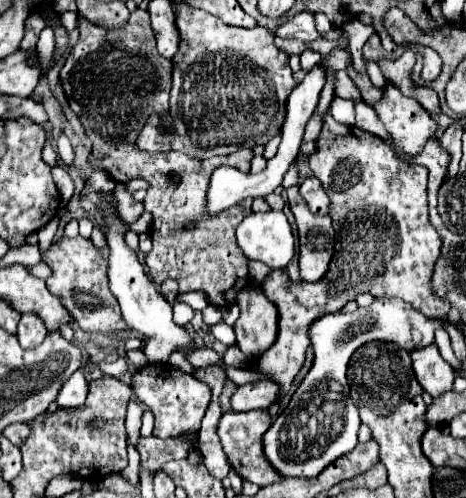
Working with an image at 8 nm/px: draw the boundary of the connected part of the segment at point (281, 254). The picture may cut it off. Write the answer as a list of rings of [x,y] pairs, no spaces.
[[[267,211],[267,213],[247,215],[237,227],[237,243],[243,249],[247,259],[261,261],[261,263],[269,265],[271,269],[277,269],[277,267],[285,269],[295,251],[295,237],[293,237],[291,225],[283,211]]]

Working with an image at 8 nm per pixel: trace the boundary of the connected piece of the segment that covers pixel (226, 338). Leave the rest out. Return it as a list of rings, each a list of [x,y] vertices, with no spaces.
[[[217,323],[217,325],[209,327],[209,331],[211,331],[211,335],[213,335],[217,341],[221,341],[221,343],[225,343],[225,345],[233,345],[233,343],[235,343],[235,331],[233,331],[229,325],[225,325],[225,323]]]

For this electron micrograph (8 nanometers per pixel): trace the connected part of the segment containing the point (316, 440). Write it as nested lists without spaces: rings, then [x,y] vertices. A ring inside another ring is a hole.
[[[375,299],[371,307],[363,309],[359,307],[353,313],[331,313],[321,317],[317,323],[313,323],[311,329],[311,345],[315,349],[315,361],[303,383],[293,393],[289,405],[285,411],[275,419],[275,423],[265,433],[265,455],[273,467],[283,477],[315,477],[319,475],[329,463],[333,463],[337,457],[349,453],[357,445],[357,431],[361,425],[357,407],[351,403],[349,397],[349,383],[347,383],[347,363],[353,355],[353,351],[369,341],[391,341],[407,351],[415,351],[419,347],[433,343],[435,329],[443,329],[445,323],[441,319],[427,319],[423,313],[417,313],[411,305],[405,305],[401,299]]]

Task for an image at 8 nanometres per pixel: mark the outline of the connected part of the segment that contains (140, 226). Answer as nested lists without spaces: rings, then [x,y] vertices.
[[[144,211],[144,213],[132,224],[129,225],[129,229],[137,232],[137,233],[145,233],[148,232],[152,225],[152,215]]]

